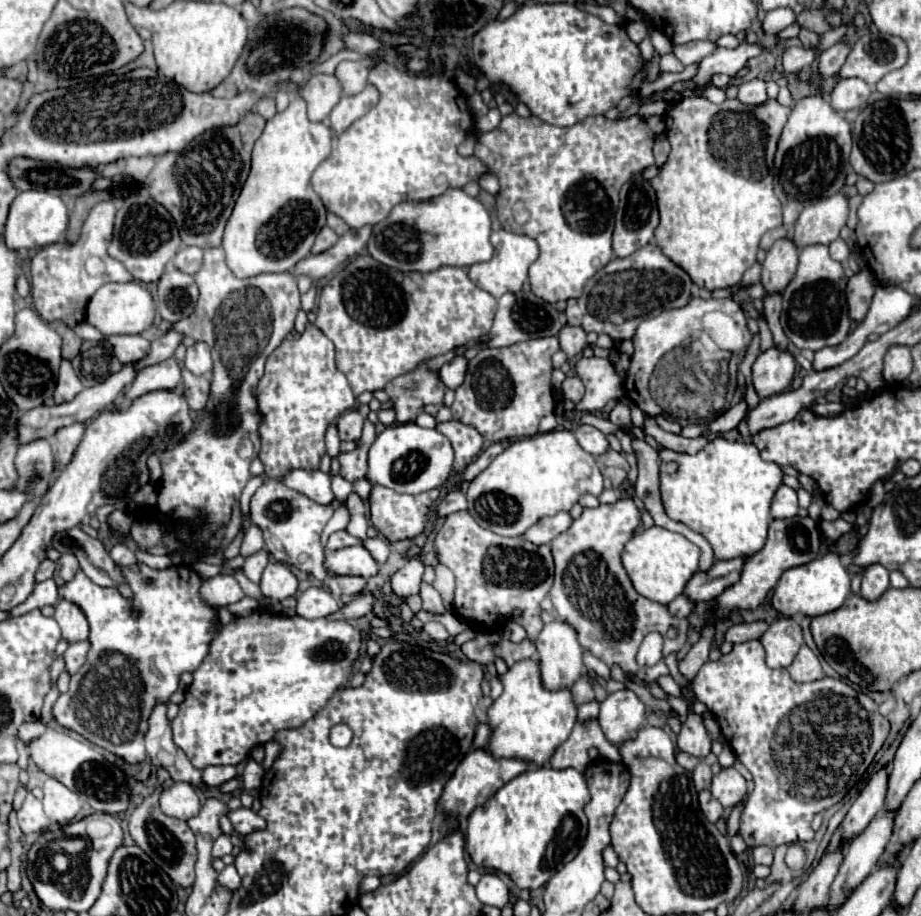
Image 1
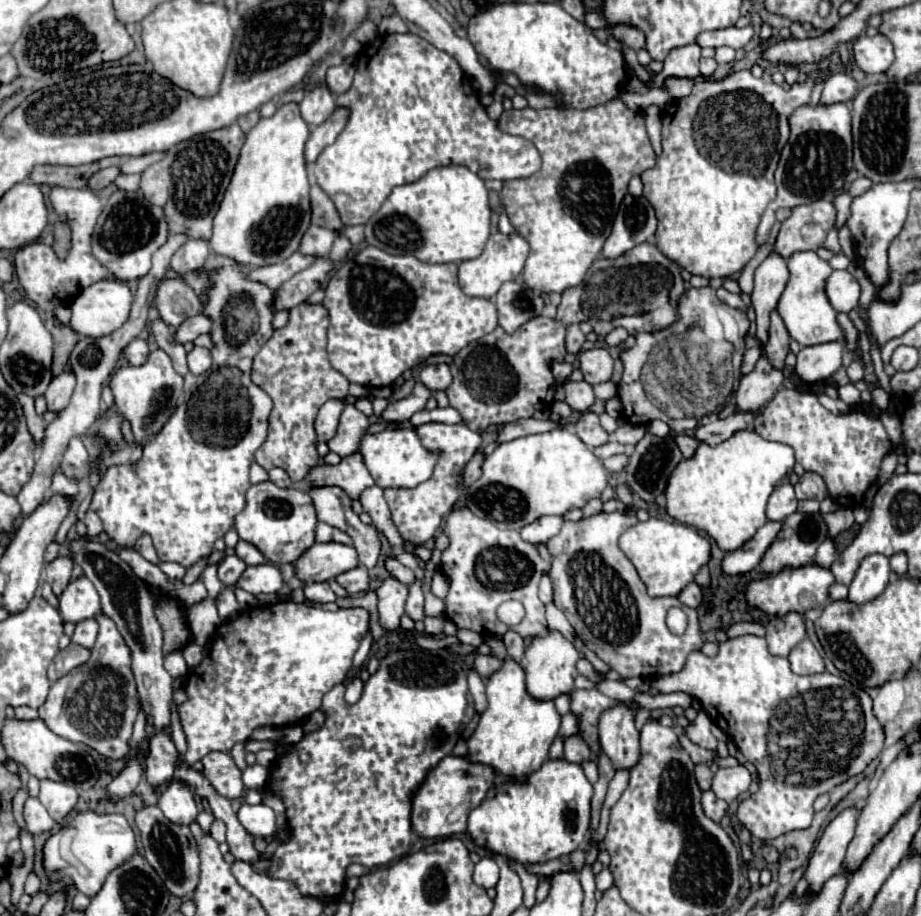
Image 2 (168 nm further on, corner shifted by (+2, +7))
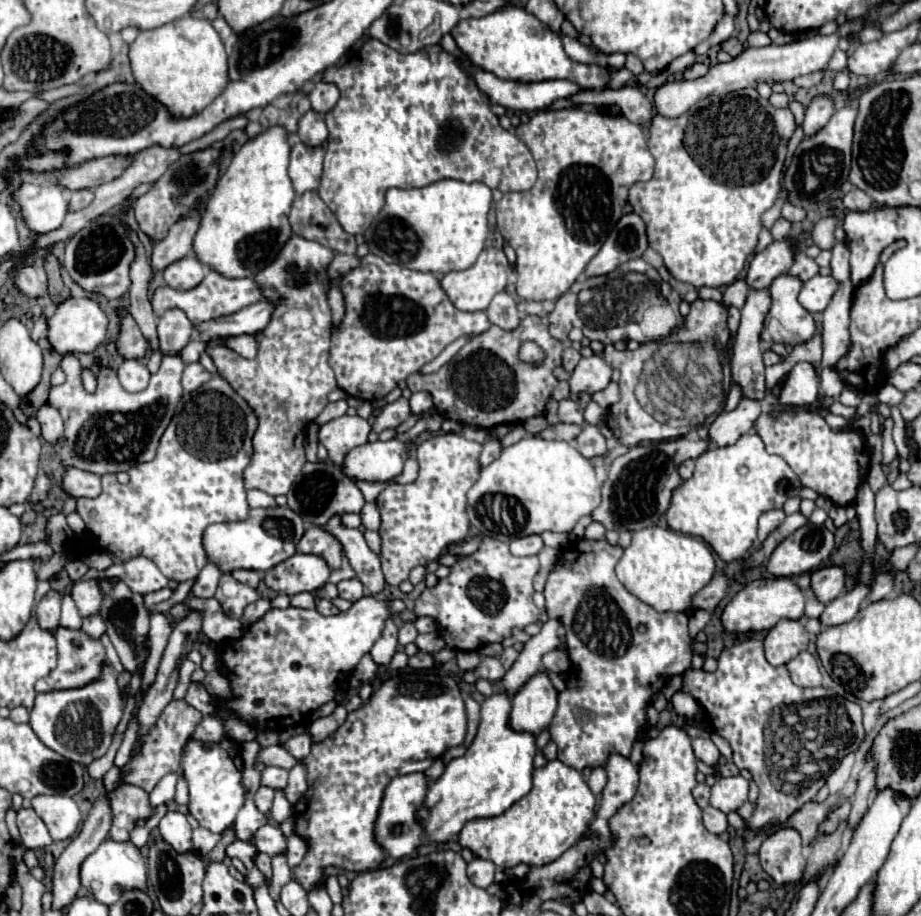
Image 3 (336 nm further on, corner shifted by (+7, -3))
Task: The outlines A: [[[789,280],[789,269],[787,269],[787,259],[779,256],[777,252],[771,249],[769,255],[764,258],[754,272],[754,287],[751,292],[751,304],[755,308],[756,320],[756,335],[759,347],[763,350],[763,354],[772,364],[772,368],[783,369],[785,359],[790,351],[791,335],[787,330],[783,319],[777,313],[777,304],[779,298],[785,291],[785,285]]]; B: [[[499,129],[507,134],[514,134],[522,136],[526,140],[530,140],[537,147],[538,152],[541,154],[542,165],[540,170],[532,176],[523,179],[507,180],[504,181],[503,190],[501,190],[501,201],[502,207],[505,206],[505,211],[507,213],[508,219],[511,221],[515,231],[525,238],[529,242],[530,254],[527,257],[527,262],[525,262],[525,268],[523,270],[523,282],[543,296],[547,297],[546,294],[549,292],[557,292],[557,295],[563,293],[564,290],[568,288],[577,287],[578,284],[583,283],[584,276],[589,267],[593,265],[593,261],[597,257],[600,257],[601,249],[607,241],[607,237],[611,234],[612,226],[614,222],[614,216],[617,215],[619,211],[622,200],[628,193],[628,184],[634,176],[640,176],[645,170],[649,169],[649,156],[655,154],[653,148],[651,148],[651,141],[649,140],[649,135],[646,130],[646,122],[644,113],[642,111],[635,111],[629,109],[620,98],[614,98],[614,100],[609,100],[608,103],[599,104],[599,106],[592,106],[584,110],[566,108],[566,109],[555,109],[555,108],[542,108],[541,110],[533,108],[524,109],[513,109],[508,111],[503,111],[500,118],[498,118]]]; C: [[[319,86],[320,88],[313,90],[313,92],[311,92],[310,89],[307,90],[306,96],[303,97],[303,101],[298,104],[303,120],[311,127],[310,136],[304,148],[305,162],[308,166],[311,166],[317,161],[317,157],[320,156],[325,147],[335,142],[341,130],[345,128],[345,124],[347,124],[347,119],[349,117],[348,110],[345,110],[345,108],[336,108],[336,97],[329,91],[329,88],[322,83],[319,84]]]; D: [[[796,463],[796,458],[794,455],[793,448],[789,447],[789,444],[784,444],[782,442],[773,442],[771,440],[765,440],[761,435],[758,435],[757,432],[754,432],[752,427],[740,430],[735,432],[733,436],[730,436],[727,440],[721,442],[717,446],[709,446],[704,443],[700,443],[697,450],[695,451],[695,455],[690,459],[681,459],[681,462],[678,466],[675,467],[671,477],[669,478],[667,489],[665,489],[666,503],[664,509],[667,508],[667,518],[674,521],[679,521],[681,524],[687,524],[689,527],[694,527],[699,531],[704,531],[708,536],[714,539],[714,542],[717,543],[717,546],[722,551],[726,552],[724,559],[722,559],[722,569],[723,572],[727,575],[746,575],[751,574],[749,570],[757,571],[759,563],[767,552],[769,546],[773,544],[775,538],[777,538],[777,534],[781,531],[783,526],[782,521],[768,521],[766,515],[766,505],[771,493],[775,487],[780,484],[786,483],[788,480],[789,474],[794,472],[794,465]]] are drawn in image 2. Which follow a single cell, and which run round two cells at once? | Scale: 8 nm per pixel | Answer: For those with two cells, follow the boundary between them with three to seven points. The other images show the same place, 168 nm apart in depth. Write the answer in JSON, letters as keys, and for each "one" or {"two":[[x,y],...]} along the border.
{"A":{"two":[[776,309],[769,315],[767,340],[763,349]]},"B":"one","C":{"two":[[336,108],[325,121],[311,128]]},"D":{"two":[[768,521],[747,541],[726,553]]}}

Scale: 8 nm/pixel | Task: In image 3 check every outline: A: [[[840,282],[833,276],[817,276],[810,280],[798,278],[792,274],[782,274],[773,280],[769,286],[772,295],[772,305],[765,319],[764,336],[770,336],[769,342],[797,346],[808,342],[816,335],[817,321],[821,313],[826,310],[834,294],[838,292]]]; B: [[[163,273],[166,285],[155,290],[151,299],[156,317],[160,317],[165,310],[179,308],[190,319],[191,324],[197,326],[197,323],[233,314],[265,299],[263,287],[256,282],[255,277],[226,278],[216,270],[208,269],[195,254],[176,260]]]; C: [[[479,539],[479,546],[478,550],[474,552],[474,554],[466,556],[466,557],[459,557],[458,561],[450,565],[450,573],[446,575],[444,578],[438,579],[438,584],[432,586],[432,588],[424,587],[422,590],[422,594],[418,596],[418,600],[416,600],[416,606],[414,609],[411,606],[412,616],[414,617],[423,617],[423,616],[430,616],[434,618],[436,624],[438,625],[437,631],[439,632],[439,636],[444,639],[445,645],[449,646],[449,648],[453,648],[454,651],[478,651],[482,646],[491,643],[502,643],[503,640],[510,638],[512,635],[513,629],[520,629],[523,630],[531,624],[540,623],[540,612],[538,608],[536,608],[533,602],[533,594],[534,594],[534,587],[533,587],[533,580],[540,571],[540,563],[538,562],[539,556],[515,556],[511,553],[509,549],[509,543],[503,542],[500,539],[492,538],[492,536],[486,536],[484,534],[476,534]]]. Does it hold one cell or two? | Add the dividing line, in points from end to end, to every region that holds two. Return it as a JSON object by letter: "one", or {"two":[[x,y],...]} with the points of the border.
{"A":{"two":[[805,281],[798,294],[798,300],[816,317]]},"B":{"two":[[208,269],[201,280],[188,289],[177,289],[166,285]]},"C":"one"}

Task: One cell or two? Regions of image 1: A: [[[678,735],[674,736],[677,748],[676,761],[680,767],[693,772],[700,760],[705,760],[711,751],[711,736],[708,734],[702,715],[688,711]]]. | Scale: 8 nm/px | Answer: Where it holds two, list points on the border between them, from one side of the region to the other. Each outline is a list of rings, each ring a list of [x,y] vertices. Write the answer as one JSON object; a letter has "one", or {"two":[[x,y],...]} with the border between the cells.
{"A":{"two":[[677,751],[688,752],[700,759]]}}

